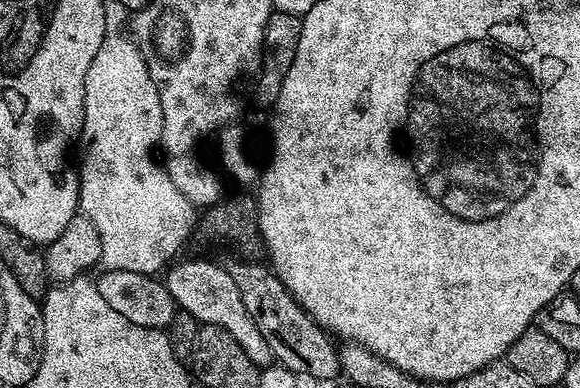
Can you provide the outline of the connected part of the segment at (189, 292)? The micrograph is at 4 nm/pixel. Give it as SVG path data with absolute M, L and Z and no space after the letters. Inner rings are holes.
M175 260L165 270L166 275L164 273L165 285L174 302L177 302L177 308L190 313L201 324L218 325L228 331L228 335L232 335L232 339L236 339L236 343L244 347L244 355L248 355L254 365L265 367L266 364L271 364L274 353L265 342L264 335L260 335L257 330L256 323L252 323L252 315L248 315L244 308L244 299L240 299L240 290L236 283L232 283L229 268L225 264L217 265L214 261L182 260Z

